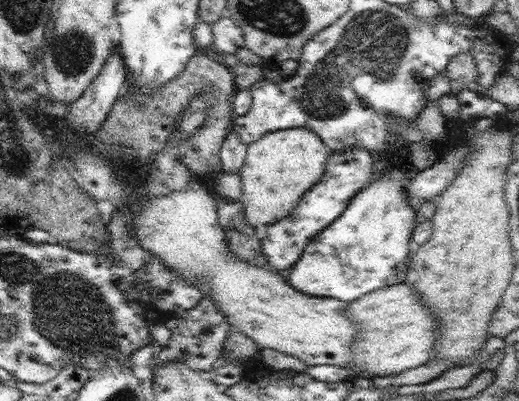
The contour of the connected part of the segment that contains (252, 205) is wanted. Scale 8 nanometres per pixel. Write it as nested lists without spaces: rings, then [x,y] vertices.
[[[291,128],[275,130],[261,135],[260,140],[247,146],[247,155],[243,167],[239,170],[242,175],[243,193],[240,203],[249,225],[257,227],[275,223],[286,218],[296,208],[297,202],[323,177],[330,150],[322,139],[311,130]]]

